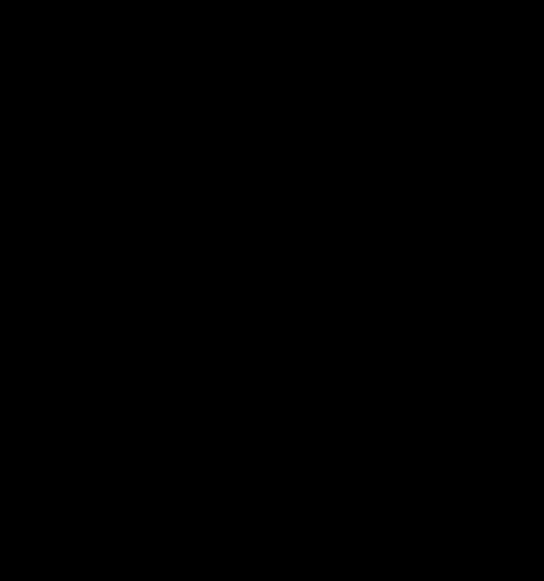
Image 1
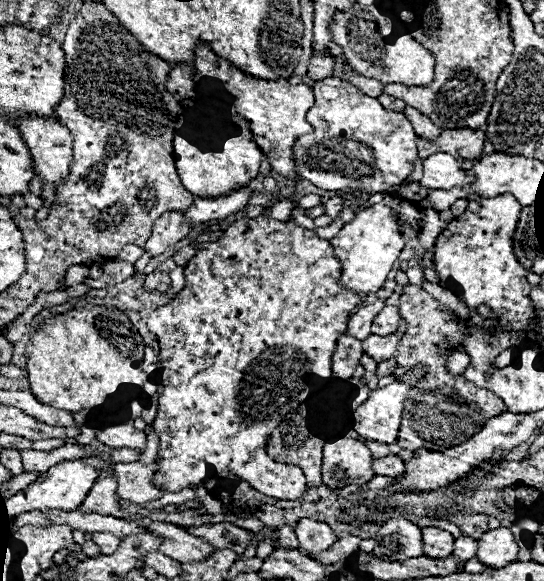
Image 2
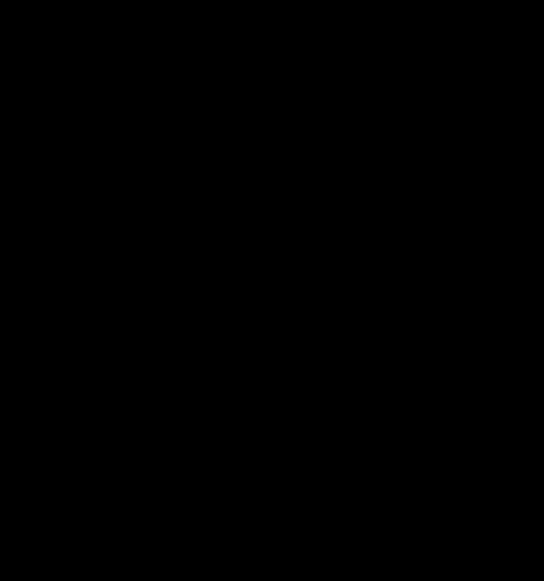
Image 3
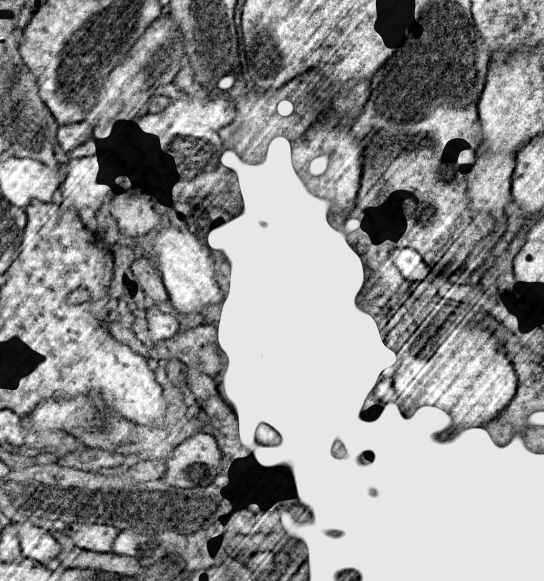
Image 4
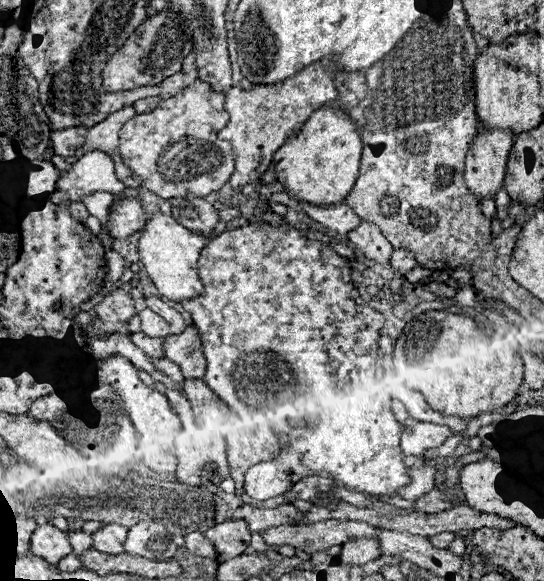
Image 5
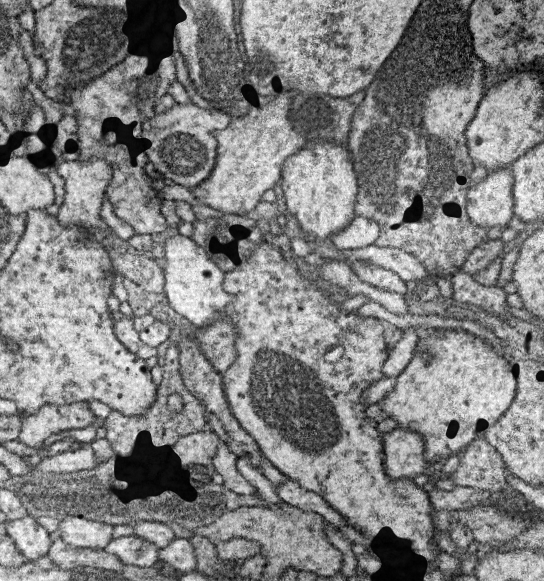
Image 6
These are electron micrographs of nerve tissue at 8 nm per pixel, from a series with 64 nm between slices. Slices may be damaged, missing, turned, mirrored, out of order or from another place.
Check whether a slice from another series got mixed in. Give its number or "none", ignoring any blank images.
none

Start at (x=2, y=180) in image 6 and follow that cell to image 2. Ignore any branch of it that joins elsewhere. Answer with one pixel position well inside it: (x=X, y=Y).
(x=496, y=174)

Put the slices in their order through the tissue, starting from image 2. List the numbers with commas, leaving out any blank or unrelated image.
2, 5, 4, 6

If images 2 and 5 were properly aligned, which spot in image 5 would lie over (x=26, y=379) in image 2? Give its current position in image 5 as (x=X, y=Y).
(x=524, y=377)

